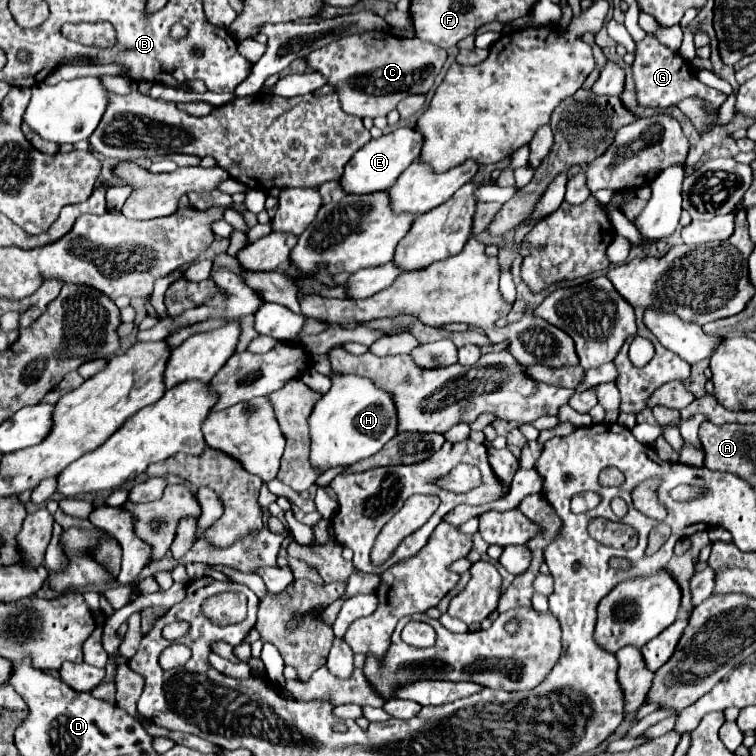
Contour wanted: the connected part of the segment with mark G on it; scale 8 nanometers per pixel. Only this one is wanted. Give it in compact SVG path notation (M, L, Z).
M646 34L644 40L636 42L636 52L634 54L636 54L636 62L634 62L632 70L634 70L634 82L636 82L636 92L638 92L640 104L670 108L670 106L678 104L684 98L696 96L696 98L704 100L704 112L712 114L724 102L724 94L704 86L696 78L696 74L690 68L690 64L678 52L672 52L670 48L660 44L652 34Z

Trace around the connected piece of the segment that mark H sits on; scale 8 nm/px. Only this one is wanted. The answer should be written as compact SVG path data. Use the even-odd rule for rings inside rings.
M326 354L312 356L312 368L320 374L328 374L332 388L316 402L308 424L310 424L310 462L312 466L326 472L334 466L350 466L356 460L368 458L384 448L388 440L396 436L398 416L394 410L394 400L384 388L378 388L366 376L338 374L330 368Z

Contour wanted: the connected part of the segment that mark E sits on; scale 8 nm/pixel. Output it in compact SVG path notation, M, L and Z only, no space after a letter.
M398 128L390 134L384 134L376 140L370 140L366 146L362 146L352 160L346 164L346 170L342 174L342 188L348 194L362 194L362 192L378 192L390 188L396 178L420 156L422 150L422 136L412 128Z

